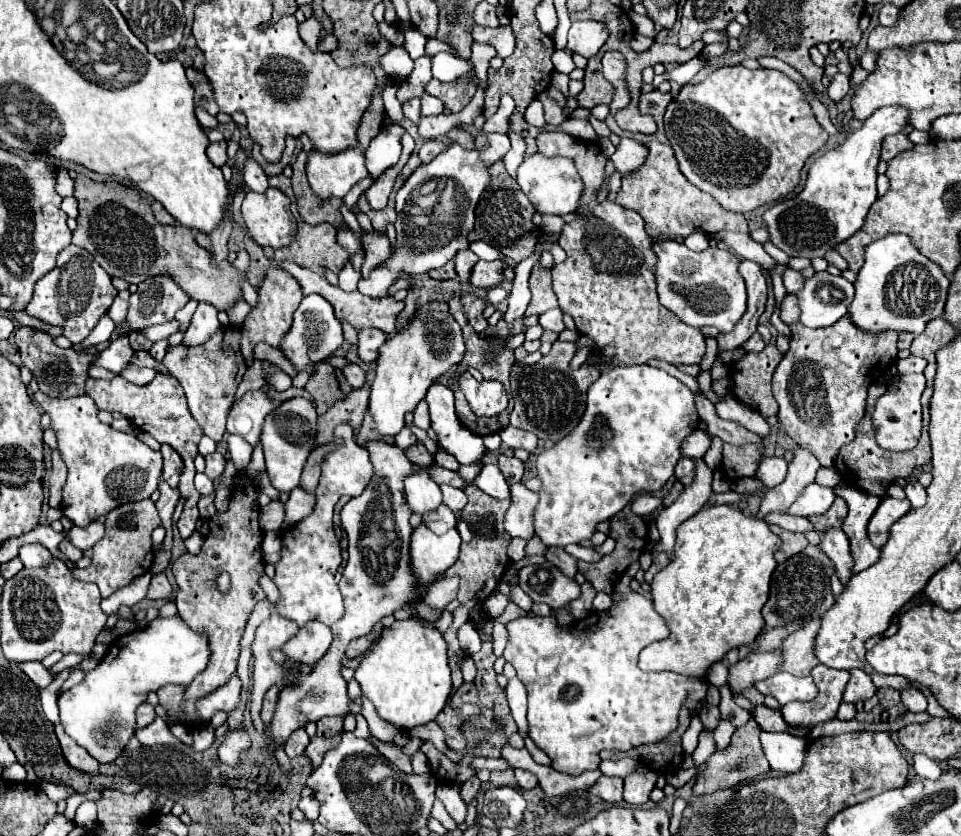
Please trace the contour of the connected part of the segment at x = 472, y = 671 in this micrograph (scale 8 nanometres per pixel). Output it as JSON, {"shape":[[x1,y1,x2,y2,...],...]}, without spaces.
{"shape":[[467,656,461,666,464,682,473,682,476,678,477,668,471,656]]}

